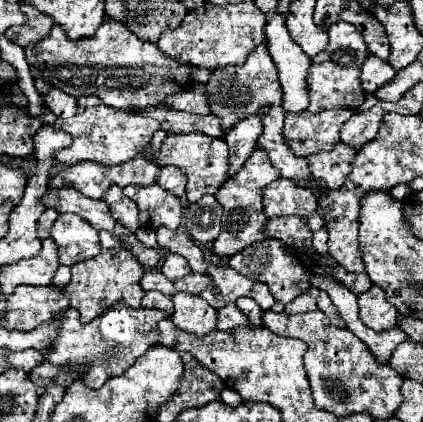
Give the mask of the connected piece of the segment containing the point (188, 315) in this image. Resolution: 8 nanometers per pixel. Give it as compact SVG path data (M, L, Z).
M178 292L172 298L172 302L174 302L172 322L180 330L188 334L196 334L196 336L206 336L216 328L216 310L208 306L204 298L186 294L186 292Z

